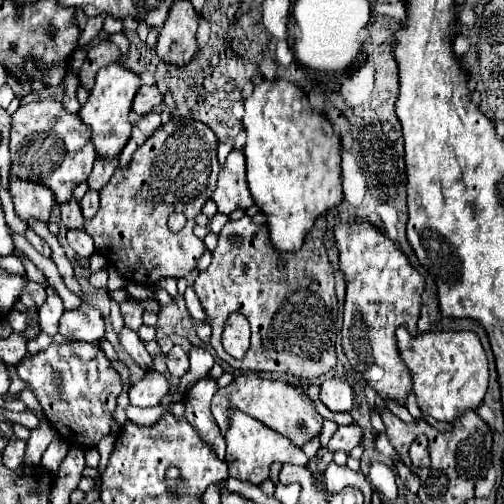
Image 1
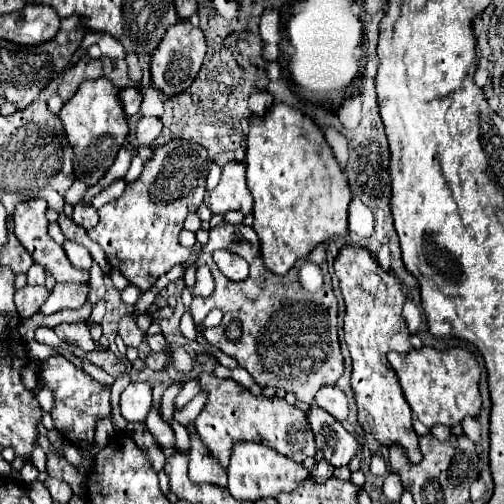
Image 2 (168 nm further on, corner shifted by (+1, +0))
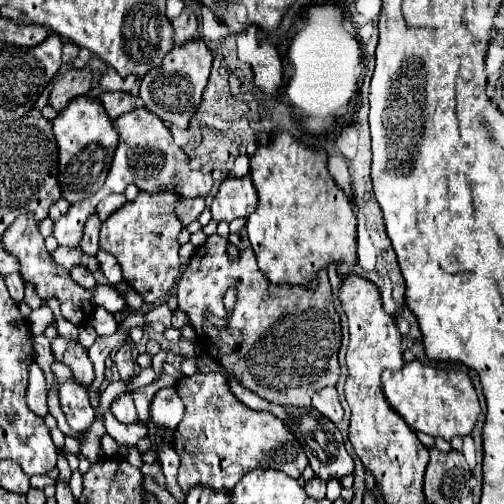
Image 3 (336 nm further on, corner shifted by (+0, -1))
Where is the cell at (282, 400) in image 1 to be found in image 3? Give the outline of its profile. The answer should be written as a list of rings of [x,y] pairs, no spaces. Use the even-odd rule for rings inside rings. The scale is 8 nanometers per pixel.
[[[198,372],[194,376],[184,376],[176,382],[176,392],[180,392],[180,400],[184,400],[186,408],[172,440],[172,446],[180,456],[178,484],[184,492],[192,486],[204,486],[230,494],[244,472],[272,468],[292,478],[300,478],[302,470],[308,466],[304,450],[284,424],[270,412],[254,412],[240,404],[220,374]]]

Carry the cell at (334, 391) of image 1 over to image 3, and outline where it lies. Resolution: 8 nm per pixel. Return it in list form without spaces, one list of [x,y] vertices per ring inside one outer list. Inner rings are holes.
[[[328,386],[328,388],[322,388],[320,392],[316,392],[316,396],[312,398],[312,408],[316,408],[322,416],[332,420],[334,424],[338,424],[344,414],[334,386]]]

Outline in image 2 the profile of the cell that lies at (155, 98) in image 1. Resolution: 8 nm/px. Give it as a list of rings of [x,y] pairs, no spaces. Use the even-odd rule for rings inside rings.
[[[125,87],[119,97],[121,97],[123,109],[125,109],[125,113],[129,117],[139,113],[139,107],[141,107],[141,101],[143,101],[143,93],[141,93],[139,87]]]

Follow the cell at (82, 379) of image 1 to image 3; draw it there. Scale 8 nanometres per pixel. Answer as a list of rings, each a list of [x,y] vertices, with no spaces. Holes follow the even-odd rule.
[[[70,380],[70,382],[60,384],[58,396],[60,396],[60,408],[62,408],[70,428],[76,432],[88,430],[94,422],[94,410],[90,406],[86,388]]]

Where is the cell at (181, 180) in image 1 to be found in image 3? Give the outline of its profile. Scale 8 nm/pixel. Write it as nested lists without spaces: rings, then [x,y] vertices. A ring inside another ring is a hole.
[[[140,192],[134,202],[126,202],[102,224],[100,248],[118,260],[122,268],[122,278],[128,282],[130,288],[140,292],[144,302],[156,302],[176,282],[180,270],[180,244],[176,238],[182,230],[182,224],[174,212],[174,204],[178,200],[180,196],[174,192]]]

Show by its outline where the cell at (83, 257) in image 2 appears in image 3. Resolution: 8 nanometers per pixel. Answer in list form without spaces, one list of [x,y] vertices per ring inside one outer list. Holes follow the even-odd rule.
[[[76,266],[76,268],[72,268],[72,278],[82,286],[82,288],[86,288],[86,290],[92,290],[94,286],[96,286],[96,280],[94,280],[94,276],[92,276],[92,272],[88,272],[88,270],[84,270],[84,268],[80,268],[80,266]]]

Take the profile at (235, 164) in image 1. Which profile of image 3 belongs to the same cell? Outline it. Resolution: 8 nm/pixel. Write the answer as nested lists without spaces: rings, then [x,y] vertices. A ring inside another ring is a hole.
[[[250,176],[226,178],[218,188],[210,210],[216,222],[232,222],[234,218],[248,218],[256,210],[256,204],[258,196]]]

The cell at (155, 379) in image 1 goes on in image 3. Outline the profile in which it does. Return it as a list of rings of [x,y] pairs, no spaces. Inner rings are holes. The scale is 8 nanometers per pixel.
[[[120,394],[112,402],[110,410],[116,416],[116,420],[122,422],[122,424],[132,424],[132,422],[138,420],[138,414],[136,414],[136,408],[134,408],[134,402],[132,402],[132,394]]]

